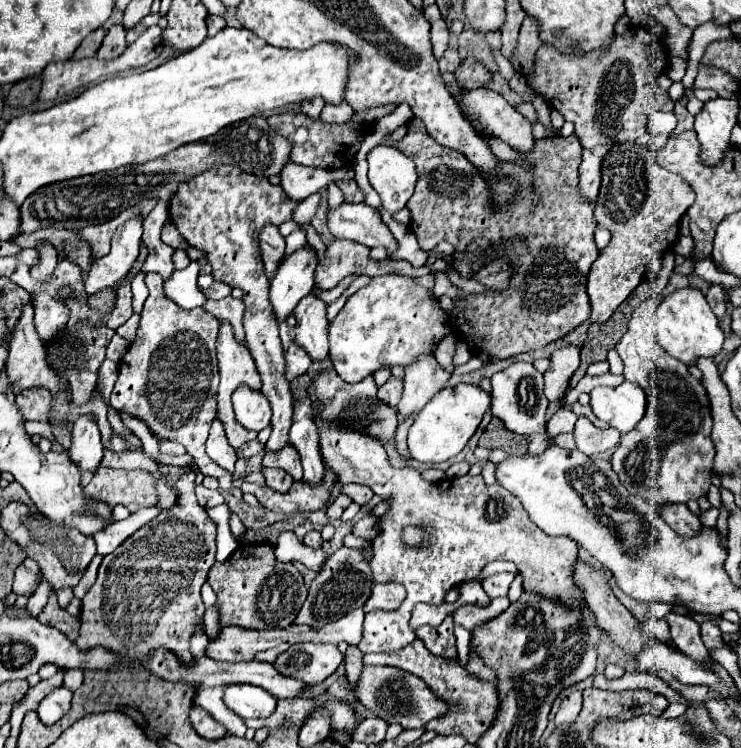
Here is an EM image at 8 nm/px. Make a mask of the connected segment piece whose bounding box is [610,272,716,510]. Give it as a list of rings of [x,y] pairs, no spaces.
[[[674,272],[662,294],[644,300],[632,314],[628,332],[616,344],[616,350],[624,362],[624,378],[636,382],[648,398],[646,416],[638,426],[620,438],[620,444],[612,456],[612,468],[618,472],[620,482],[636,496],[648,498],[656,510],[664,502],[682,502],[690,498],[700,498],[710,488],[712,464],[714,464],[714,444],[710,440],[712,416],[706,390],[700,380],[688,374],[684,362],[672,358],[656,338],[654,314],[664,294],[688,286],[684,274]]]

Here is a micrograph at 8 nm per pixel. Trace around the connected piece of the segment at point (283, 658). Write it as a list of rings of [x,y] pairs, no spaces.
[[[302,642],[292,644],[288,652],[282,652],[280,658],[276,658],[274,668],[304,684],[318,684],[336,672],[342,658],[344,654],[336,644]]]

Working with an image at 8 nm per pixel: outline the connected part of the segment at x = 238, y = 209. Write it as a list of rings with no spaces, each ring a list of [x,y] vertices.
[[[220,166],[202,172],[200,176],[192,178],[190,182],[182,182],[174,198],[170,200],[170,218],[180,230],[180,234],[186,238],[186,242],[194,248],[200,248],[206,252],[208,262],[212,264],[212,276],[214,280],[226,282],[228,286],[238,286],[244,292],[244,330],[246,330],[246,346],[256,362],[258,372],[262,374],[262,392],[268,396],[270,406],[272,406],[272,434],[266,442],[268,450],[280,450],[282,446],[288,444],[288,430],[292,424],[292,392],[290,392],[290,382],[286,380],[286,358],[284,358],[284,348],[278,336],[278,322],[272,318],[272,304],[268,302],[268,290],[270,290],[270,280],[264,274],[264,262],[260,256],[260,246],[258,246],[258,236],[264,224],[274,224],[280,226],[280,222],[286,222],[292,218],[292,212],[298,208],[298,200],[286,198],[284,190],[280,184],[270,184],[266,178],[260,178],[256,174],[242,172],[234,166]]]

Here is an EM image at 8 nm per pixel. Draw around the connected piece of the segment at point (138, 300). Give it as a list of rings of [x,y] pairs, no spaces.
[[[138,273],[131,282],[133,312],[140,314],[149,291],[144,282],[146,274]]]

